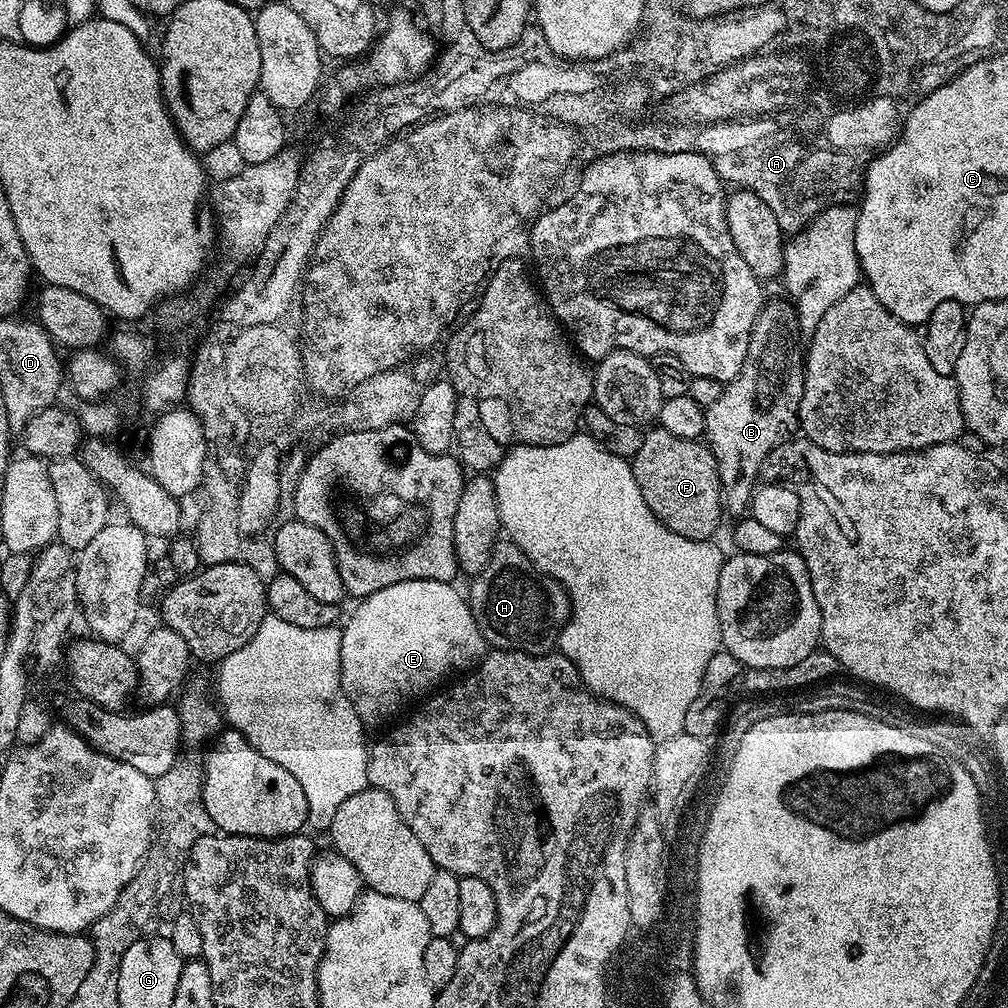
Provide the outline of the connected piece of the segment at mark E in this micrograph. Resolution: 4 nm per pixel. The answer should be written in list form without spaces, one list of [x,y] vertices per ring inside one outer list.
[[[403,580],[363,597],[357,604],[360,605],[356,613],[349,618],[348,625],[343,625],[340,634],[340,684],[352,703],[352,709],[365,726],[378,723],[380,716],[394,715],[411,700],[419,701],[427,697],[449,678],[475,668],[486,655],[482,630],[478,630],[472,609],[468,607],[461,589],[459,592],[452,584],[433,580]]]

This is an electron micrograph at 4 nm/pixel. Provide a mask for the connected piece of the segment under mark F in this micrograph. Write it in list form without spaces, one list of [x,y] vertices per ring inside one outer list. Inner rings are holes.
[[[652,426],[641,435],[640,445],[630,463],[634,482],[638,482],[646,506],[650,506],[653,514],[671,532],[691,540],[712,540],[715,537],[722,513],[722,489],[720,471],[707,443],[674,438],[670,430]]]

